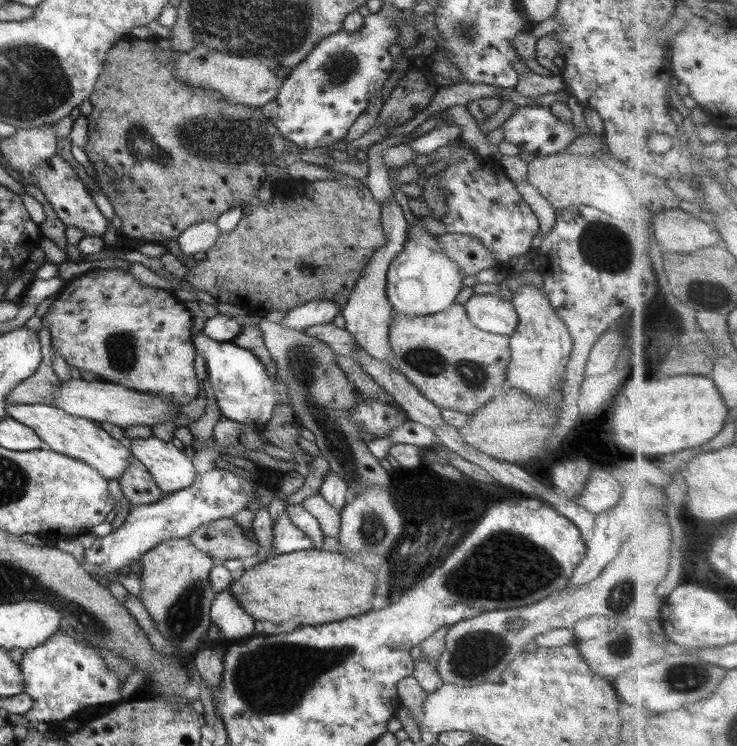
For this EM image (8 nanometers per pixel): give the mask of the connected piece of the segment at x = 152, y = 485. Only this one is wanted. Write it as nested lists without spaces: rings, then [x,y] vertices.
[[[132,454],[130,466],[126,466],[124,474],[119,478],[123,495],[131,502],[133,507],[140,504],[154,504],[167,495],[156,484],[148,469]]]

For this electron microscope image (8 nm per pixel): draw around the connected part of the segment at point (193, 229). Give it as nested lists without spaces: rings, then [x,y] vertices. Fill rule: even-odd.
[[[200,222],[186,228],[175,239],[184,256],[194,256],[198,252],[208,252],[220,234],[220,228],[216,223]]]

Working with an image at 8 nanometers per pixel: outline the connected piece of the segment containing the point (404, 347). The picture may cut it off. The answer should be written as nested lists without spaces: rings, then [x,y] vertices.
[[[455,302],[448,310],[442,310],[442,312],[436,312],[436,314],[428,314],[428,316],[404,316],[404,314],[392,313],[392,322],[390,322],[389,330],[390,349],[392,349],[394,356],[392,356],[392,360],[388,360],[388,364],[390,364],[394,370],[398,370],[398,372],[406,376],[406,378],[408,378],[428,400],[434,402],[436,406],[450,408],[450,410],[456,413],[474,415],[475,411],[493,399],[494,395],[500,392],[501,389],[507,387],[507,374],[505,372],[508,363],[510,363],[510,337],[502,334],[492,334],[492,332],[480,330],[480,328],[474,326],[472,322],[470,322],[470,319],[468,319],[464,305],[459,302]]]

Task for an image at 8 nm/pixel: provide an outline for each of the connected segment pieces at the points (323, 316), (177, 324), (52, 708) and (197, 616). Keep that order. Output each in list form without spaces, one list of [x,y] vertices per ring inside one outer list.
[[[332,299],[312,301],[288,310],[286,318],[282,318],[280,323],[293,330],[303,331],[310,325],[332,323],[340,314],[338,303]]]
[[[116,268],[92,269],[76,276],[66,283],[56,294],[48,311],[42,316],[42,326],[48,327],[48,331],[51,335],[51,346],[54,346],[54,349],[60,353],[60,356],[62,356],[70,366],[75,366],[81,372],[97,374],[100,380],[126,386],[126,388],[142,392],[142,394],[160,396],[160,398],[168,400],[168,402],[172,402],[172,404],[182,405],[187,405],[200,396],[200,382],[196,377],[196,373],[194,373],[194,358],[196,358],[197,350],[192,340],[191,331],[193,325],[194,317],[190,314],[190,311],[188,311],[187,306],[172,292],[161,288],[141,285],[129,271]]]
[[[59,631],[42,646],[26,650],[19,664],[23,692],[30,694],[33,700],[32,708],[23,715],[34,725],[39,722],[68,720],[76,717],[82,708],[104,706],[122,698],[122,684],[92,645]]]
[[[168,538],[164,542],[160,542],[155,548],[148,550],[139,559],[142,563],[142,574],[139,577],[142,591],[140,591],[138,598],[150,619],[156,624],[156,630],[162,636],[166,636],[170,642],[176,644],[172,656],[186,663],[193,658],[194,652],[203,646],[205,639],[202,639],[201,636],[210,628],[209,613],[216,592],[210,585],[209,573],[218,560],[195,548],[187,538]]]

